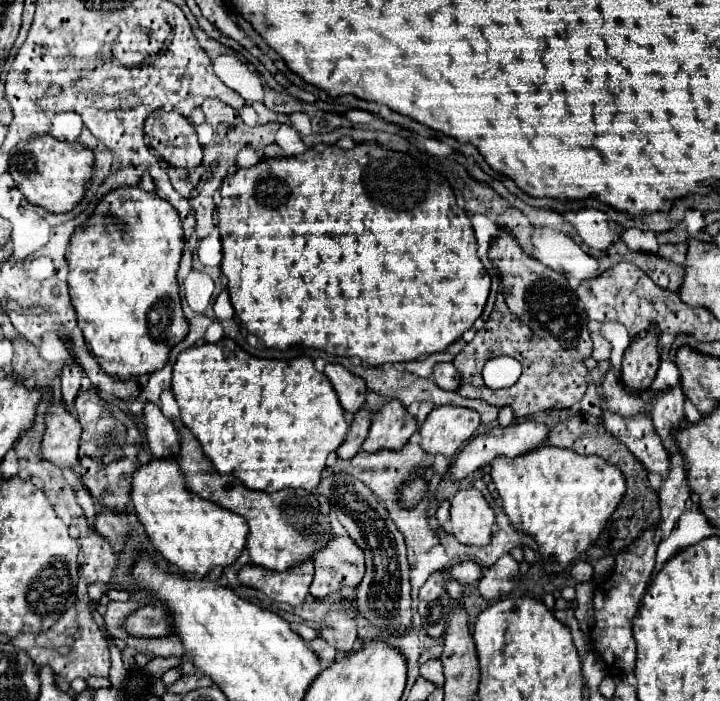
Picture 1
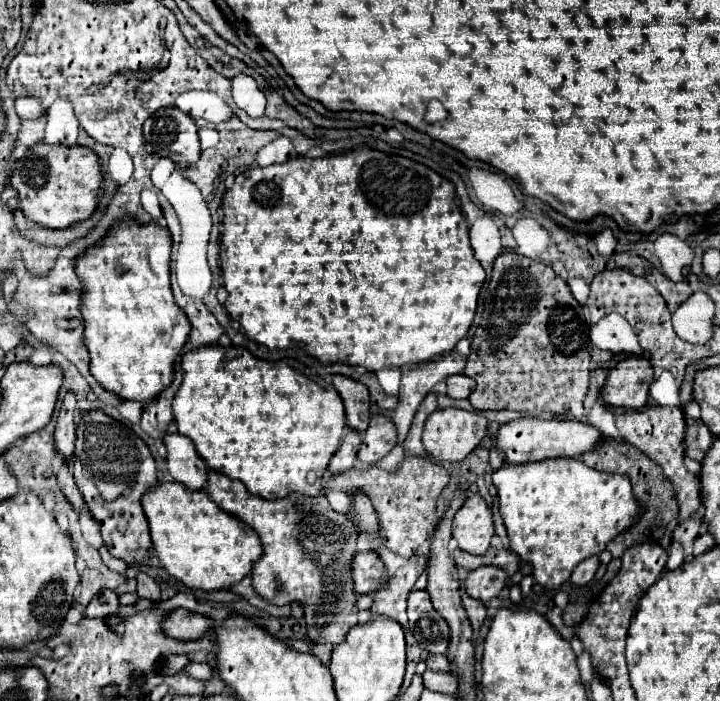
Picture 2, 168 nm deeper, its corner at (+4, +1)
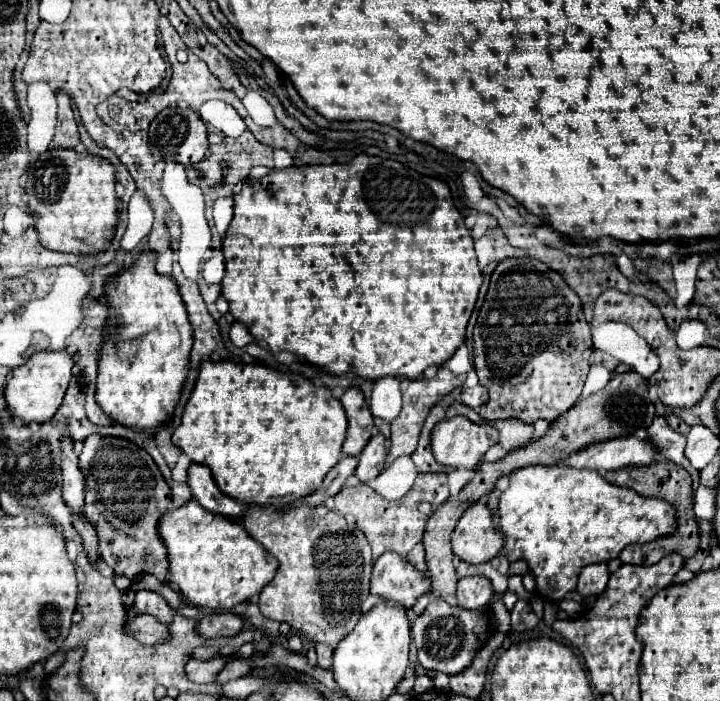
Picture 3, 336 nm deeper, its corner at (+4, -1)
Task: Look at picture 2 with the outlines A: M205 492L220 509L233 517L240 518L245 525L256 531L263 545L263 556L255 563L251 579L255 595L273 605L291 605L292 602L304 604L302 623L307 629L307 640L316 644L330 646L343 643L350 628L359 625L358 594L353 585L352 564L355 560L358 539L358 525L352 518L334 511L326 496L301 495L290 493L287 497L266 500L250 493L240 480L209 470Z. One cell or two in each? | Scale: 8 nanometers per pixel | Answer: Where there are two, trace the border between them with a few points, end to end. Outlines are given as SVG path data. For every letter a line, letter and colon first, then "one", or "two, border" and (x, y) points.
A: one

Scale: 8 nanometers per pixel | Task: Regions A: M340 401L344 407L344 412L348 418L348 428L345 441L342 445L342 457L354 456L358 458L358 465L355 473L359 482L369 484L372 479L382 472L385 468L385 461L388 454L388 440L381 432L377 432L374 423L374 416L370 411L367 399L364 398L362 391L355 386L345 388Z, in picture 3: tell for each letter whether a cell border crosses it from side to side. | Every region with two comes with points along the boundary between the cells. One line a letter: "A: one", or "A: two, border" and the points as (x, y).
A: two, border (376, 431), (365, 444), (356, 456)

